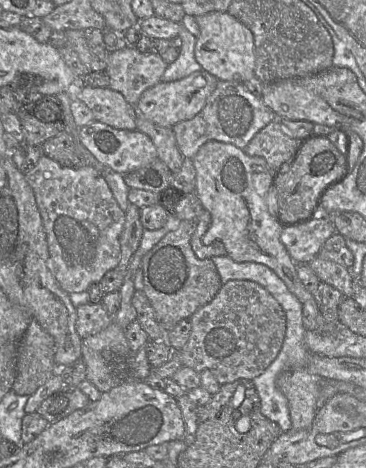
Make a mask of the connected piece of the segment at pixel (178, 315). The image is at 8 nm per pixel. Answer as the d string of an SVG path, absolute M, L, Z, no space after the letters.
M196 220L177 222L177 227L167 232L142 257L143 292L155 311L157 322L165 332L212 301L223 285L213 260L199 259L191 248L191 237L196 227Z

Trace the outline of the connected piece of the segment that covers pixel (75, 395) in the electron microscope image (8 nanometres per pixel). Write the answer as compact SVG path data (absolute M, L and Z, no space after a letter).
M63 385L61 389L47 397L36 412L49 423L54 423L87 406L89 402L88 396L78 387Z

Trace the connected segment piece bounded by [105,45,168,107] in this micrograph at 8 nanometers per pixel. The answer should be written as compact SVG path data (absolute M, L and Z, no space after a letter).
M128 45L123 49L110 53L105 72L109 77L109 86L123 95L125 100L136 107L141 94L148 88L161 81L168 64L161 58L160 53L141 53L135 46Z

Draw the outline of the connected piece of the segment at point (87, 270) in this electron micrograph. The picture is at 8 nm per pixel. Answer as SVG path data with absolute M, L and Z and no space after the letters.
M43 154L37 164L25 173L25 178L33 190L41 215L51 269L56 281L68 294L87 291L120 262L120 237L125 223L125 211L119 207L104 175L90 166L80 168L63 166Z

